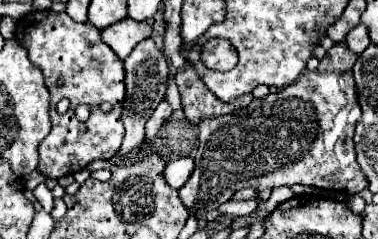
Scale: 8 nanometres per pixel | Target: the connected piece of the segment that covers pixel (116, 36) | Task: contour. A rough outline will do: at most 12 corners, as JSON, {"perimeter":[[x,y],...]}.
{"perimeter":[[128,18],[106,26],[102,40],[124,60],[138,42],[150,38],[152,18]]}

